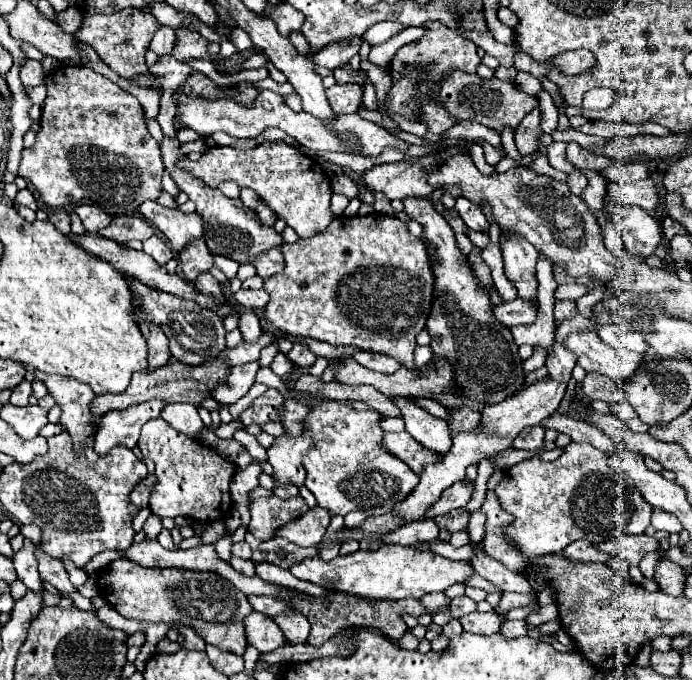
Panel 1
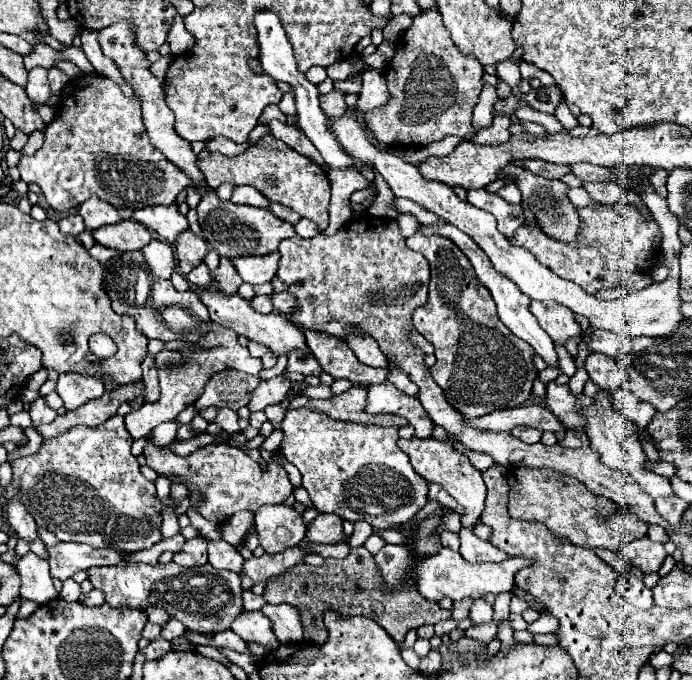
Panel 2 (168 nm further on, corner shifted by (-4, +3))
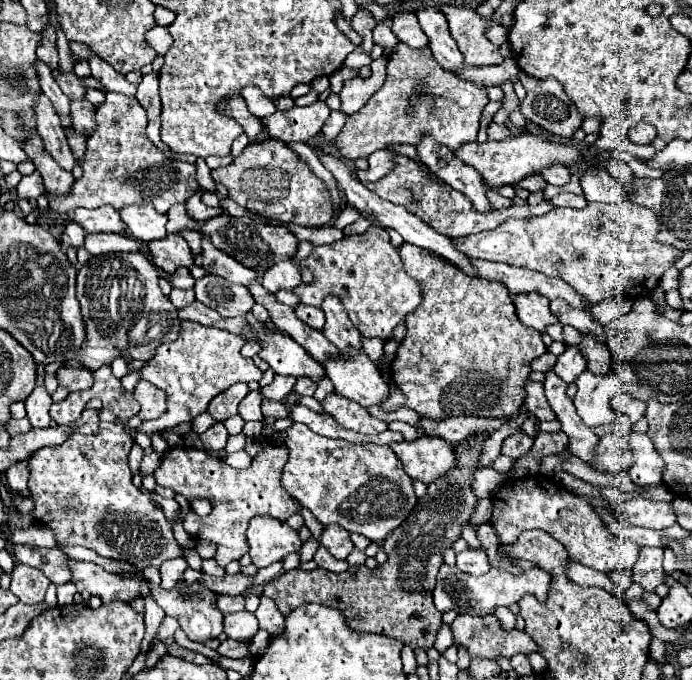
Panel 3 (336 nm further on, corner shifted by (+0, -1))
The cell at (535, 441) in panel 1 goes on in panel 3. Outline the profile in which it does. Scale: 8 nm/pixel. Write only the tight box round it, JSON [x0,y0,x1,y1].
[502,432,534,458]

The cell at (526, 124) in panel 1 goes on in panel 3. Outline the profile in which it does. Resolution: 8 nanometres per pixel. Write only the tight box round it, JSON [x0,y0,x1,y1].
[518,174,546,192]

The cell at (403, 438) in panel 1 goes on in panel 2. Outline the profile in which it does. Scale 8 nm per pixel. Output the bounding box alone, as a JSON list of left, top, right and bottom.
[398,438,486,526]

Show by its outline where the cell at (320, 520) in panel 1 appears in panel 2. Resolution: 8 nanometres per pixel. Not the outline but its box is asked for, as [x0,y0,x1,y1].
[306,514,346,544]

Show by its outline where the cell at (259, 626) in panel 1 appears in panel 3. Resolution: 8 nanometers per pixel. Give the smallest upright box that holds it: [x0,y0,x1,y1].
[224,612,258,642]

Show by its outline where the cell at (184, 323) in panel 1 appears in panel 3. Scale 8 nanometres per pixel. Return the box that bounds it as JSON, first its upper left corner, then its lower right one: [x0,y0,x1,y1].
[76,252,182,372]

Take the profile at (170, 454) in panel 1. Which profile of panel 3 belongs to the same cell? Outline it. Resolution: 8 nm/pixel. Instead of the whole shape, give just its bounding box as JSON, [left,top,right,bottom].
[154,445,298,568]

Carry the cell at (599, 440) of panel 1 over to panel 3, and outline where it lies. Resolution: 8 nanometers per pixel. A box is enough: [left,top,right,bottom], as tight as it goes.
[420,416,510,444]

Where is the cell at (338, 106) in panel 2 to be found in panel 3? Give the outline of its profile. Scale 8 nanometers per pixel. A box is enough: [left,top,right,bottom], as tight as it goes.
[262,100,328,142]

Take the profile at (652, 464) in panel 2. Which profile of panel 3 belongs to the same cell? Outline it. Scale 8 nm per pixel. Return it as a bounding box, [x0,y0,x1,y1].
[628,432,664,486]

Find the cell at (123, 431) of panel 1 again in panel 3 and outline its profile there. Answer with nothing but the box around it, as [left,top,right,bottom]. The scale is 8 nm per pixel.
[138,320,262,434]

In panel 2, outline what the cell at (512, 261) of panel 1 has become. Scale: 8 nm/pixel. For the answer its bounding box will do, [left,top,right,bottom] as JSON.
[468,188,524,238]

